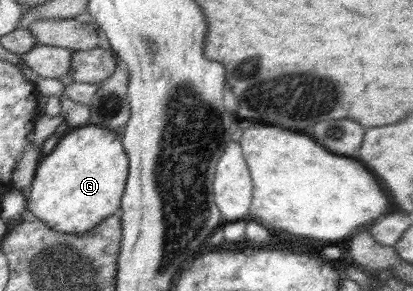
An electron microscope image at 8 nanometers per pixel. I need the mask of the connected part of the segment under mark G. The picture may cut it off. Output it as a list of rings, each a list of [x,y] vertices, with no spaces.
[[[93,124],[80,126],[69,135],[61,137],[51,153],[41,159],[27,199],[30,215],[44,221],[55,231],[83,235],[119,211],[128,174],[128,157],[121,142],[121,134]]]

